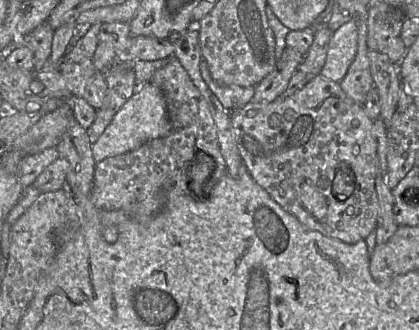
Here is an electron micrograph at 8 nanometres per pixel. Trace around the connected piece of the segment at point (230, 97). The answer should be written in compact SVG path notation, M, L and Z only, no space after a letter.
M204 59L200 62L200 72L209 89L215 94L226 110L242 107L252 100L255 86L242 87L218 83L211 77Z

